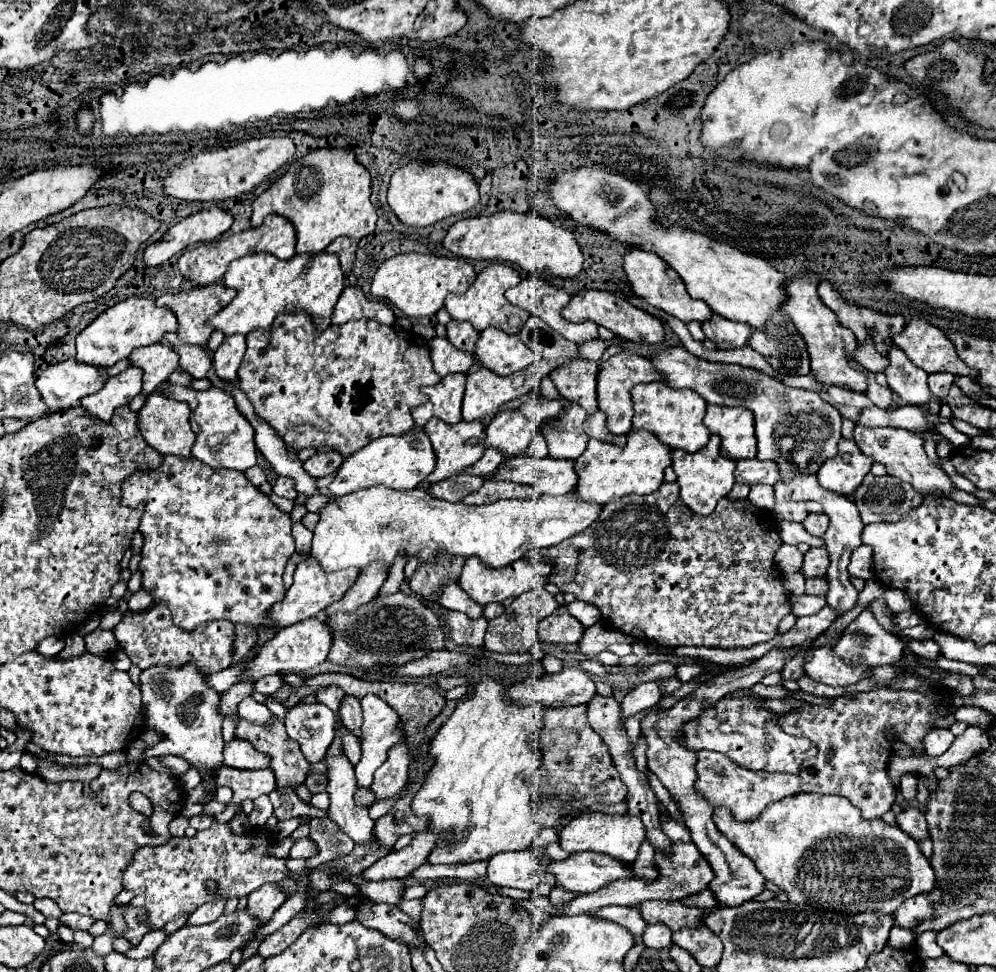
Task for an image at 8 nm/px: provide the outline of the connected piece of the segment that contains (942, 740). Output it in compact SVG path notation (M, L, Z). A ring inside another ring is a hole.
M932 729L928 737L924 739L924 749L928 749L928 755L942 755L952 745L954 735L950 729Z

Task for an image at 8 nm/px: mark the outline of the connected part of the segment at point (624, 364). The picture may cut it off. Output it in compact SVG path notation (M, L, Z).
M622 351L614 357L610 357L606 363L600 363L600 371L598 371L598 409L606 415L606 425L608 431L612 431L614 435L622 435L628 433L632 427L632 397L630 397L630 389L636 383L644 383L651 380L651 376L659 378L660 375L654 370L652 361L646 357L640 357L632 351Z

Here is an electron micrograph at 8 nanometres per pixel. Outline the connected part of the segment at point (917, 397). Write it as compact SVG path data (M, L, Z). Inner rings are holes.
M892 347L888 359L890 359L890 365L886 369L888 385L900 399L904 399L910 405L926 405L932 401L940 401L932 397L932 393L928 391L928 381L926 381L928 373L916 367L902 349Z

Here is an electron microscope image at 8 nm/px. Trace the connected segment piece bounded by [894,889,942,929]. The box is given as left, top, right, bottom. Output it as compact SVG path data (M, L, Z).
M938 889L906 899L900 909L894 913L894 925L902 929L914 929L918 923L932 919L936 903L942 903L942 893Z

